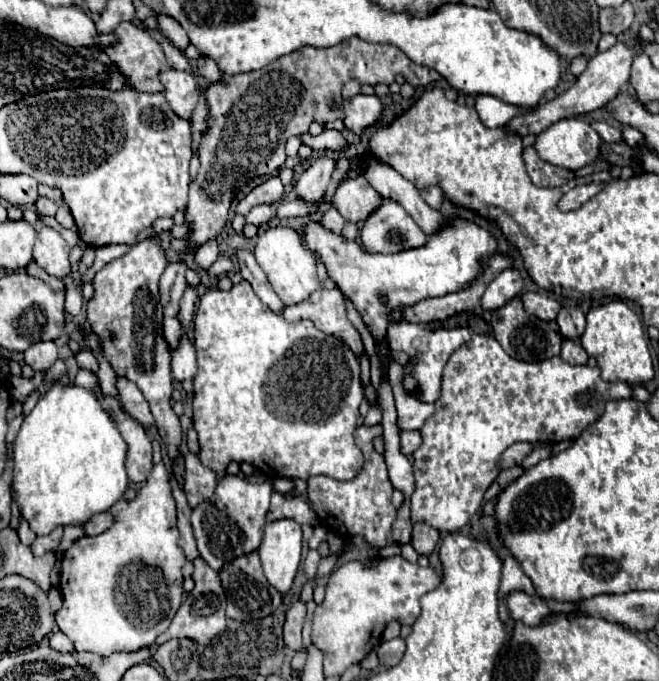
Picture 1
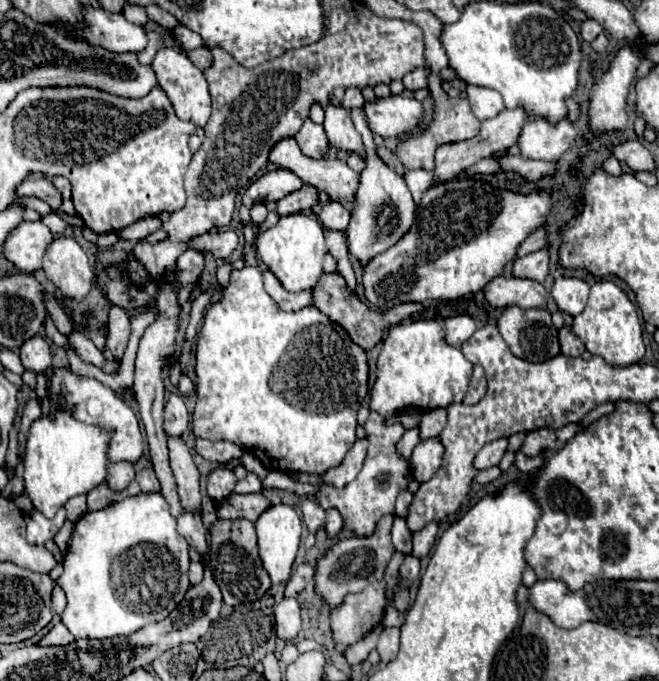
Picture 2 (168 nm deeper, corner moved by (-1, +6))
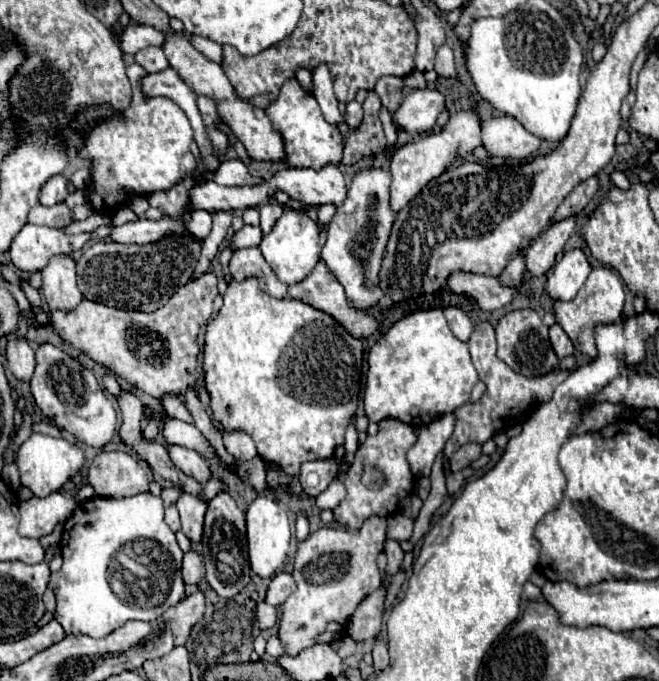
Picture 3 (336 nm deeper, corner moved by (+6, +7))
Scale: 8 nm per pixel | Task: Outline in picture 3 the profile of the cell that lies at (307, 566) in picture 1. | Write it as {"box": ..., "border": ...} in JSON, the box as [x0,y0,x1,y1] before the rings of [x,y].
{"box":[265,572,297,606],"border":[[[279,572],[271,578],[265,602],[271,606],[281,606],[287,600],[287,596],[293,592],[293,588],[297,588],[297,584],[293,584],[293,576],[287,572]]]}

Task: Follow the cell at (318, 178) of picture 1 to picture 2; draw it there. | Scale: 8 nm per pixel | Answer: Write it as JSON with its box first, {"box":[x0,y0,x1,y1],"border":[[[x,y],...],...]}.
{"box":[276,183,320,215],"border":[[[304,183],[300,189],[292,191],[284,199],[280,199],[276,203],[276,211],[280,215],[292,215],[292,213],[300,213],[300,211],[306,211],[306,209],[312,209],[318,203],[320,203],[320,189],[310,185],[310,183]]]}

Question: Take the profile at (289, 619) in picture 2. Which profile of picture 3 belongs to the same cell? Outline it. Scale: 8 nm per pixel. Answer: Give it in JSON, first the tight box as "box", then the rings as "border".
{"box":[255,602,277,630],"border":[[[259,602],[257,610],[255,610],[255,618],[257,618],[261,630],[271,628],[277,622],[277,608],[271,606],[271,604],[267,604],[267,602]]]}

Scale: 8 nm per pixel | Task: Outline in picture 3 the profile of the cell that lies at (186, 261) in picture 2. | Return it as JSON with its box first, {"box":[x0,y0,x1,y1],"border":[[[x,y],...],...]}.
{"box":[77,234,201,312],"border":[[[169,234],[151,244],[93,244],[77,260],[77,286],[83,298],[125,310],[155,312],[193,276],[201,242],[193,236]]]}

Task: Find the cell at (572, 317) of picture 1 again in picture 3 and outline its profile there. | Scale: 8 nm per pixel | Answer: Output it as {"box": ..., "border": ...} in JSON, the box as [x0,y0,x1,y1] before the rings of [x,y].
{"box":[545,248,591,300],"border":[[[573,248],[565,252],[563,260],[553,268],[545,290],[553,300],[573,300],[589,272],[591,264],[585,258],[585,252],[581,248]]]}

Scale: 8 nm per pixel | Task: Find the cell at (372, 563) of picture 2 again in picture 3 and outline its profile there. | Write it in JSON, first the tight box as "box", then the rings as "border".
{"box":[279,516,387,656],"border":[[[371,516],[355,532],[325,526],[299,542],[293,564],[297,590],[283,602],[279,618],[279,640],[287,656],[297,656],[301,650],[315,646],[317,636],[327,630],[329,622],[345,626],[359,602],[379,588],[381,572],[377,568],[377,554],[385,546],[385,530],[387,520]]]}

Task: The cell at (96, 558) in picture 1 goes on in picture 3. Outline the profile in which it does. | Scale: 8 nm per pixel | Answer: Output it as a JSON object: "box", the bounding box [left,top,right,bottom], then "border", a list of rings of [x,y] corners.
{"box":[49,492,185,638],"border":[[[151,492],[129,498],[93,496],[81,502],[73,516],[65,522],[61,536],[63,566],[51,572],[49,588],[55,594],[55,620],[67,634],[87,634],[93,638],[107,636],[127,620],[157,620],[167,608],[177,606],[185,598],[185,584],[181,578],[183,552],[175,540],[173,530],[163,520],[163,502]]]}

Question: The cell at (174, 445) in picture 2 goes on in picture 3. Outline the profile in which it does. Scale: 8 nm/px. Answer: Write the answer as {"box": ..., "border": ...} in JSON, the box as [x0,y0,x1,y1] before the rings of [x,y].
{"box":[177,494,207,542],"border":[[[181,494],[181,498],[177,500],[177,508],[181,514],[181,532],[191,540],[191,542],[201,542],[201,534],[203,534],[203,518],[205,518],[205,510],[207,504],[201,502],[199,498],[191,496],[191,494]]]}

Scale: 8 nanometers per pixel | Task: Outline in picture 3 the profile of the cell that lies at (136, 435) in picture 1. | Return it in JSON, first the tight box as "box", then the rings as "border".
{"box":[31,344,117,448],"border":[[[41,344],[35,352],[35,374],[31,378],[31,394],[35,406],[47,416],[57,428],[73,434],[87,446],[101,448],[111,440],[117,426],[117,414],[109,398],[99,388],[93,372],[83,368],[75,358],[65,354],[53,344]]]}

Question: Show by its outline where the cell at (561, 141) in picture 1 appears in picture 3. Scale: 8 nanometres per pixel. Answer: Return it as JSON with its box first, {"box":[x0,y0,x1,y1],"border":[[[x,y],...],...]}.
{"box":[481,116,541,160],"border":[[[491,116],[481,120],[481,142],[491,156],[507,160],[525,160],[541,144],[511,116]]]}

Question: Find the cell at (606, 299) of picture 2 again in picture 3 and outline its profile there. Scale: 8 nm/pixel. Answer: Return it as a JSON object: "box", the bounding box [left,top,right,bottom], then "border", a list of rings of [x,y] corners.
{"box":[555,266,625,358],"border":[[[599,266],[591,270],[587,282],[581,286],[581,290],[573,300],[569,302],[555,300],[555,320],[571,338],[575,350],[585,358],[593,358],[597,356],[597,348],[593,340],[593,324],[597,324],[597,320],[605,320],[605,322],[617,320],[617,316],[621,316],[623,312],[623,302],[625,302],[625,292],[619,276],[611,268]]]}

